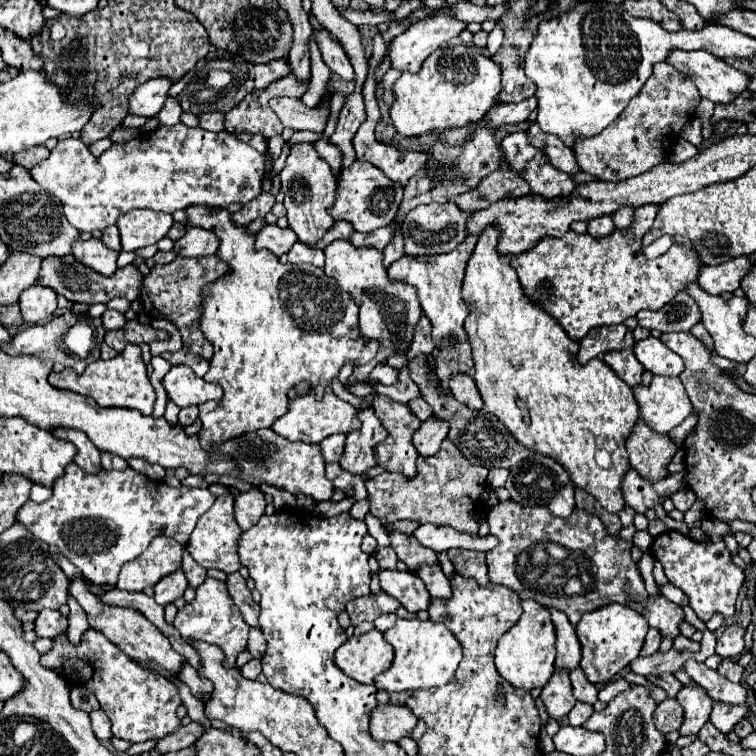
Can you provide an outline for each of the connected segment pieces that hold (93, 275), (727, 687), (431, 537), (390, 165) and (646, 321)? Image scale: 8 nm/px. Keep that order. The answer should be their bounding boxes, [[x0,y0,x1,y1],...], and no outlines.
[[38,255,142,303],[684,661,746,705],[414,525,498,551],[354,33,428,187],[638,291,702,333]]

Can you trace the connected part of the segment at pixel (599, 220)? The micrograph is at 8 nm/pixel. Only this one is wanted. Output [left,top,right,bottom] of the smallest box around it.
[588,215,616,237]

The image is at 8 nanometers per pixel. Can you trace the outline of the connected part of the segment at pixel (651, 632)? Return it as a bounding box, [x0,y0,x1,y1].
[640,629,662,657]

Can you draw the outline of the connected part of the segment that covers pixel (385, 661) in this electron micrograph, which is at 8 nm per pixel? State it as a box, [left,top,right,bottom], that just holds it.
[336,629,394,683]

